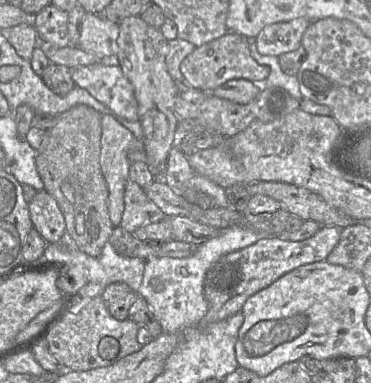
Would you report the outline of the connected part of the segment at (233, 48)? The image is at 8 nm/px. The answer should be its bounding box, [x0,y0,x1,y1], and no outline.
[180,32,270,94]

